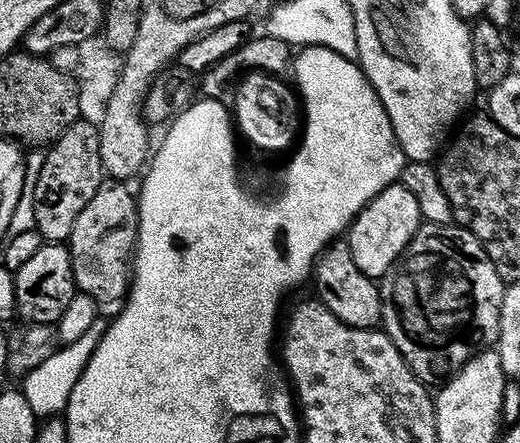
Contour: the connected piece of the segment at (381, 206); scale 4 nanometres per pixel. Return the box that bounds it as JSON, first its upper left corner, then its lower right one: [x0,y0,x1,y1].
[346,184,421,280]

